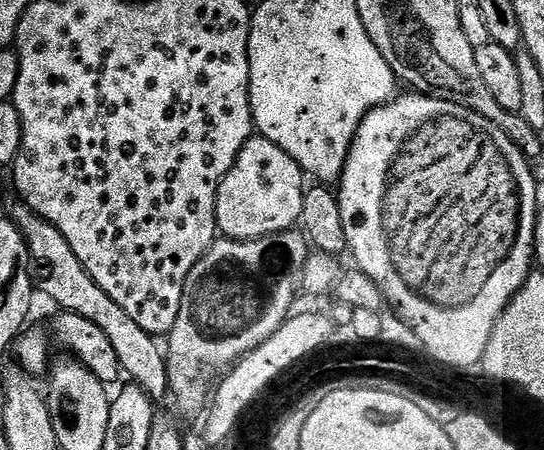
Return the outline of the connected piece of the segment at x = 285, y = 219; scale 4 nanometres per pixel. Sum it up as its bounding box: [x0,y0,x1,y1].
[215,134,305,240]

